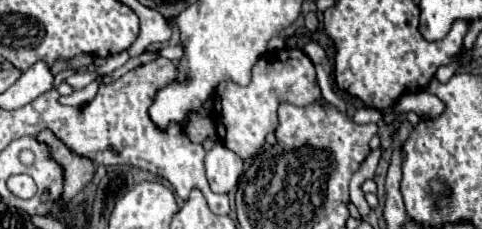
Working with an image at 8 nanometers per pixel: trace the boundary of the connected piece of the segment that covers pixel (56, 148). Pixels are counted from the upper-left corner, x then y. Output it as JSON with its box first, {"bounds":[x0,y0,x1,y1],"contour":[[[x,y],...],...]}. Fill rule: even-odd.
{"bounds":[36,131,96,201],"contour":[[[42,131],[36,139],[40,143],[46,143],[50,147],[50,157],[58,165],[62,165],[62,169],[64,169],[64,193],[62,193],[62,199],[72,201],[92,181],[92,175],[96,171],[94,163],[90,159],[86,159],[86,157],[74,155],[50,131]]]}

